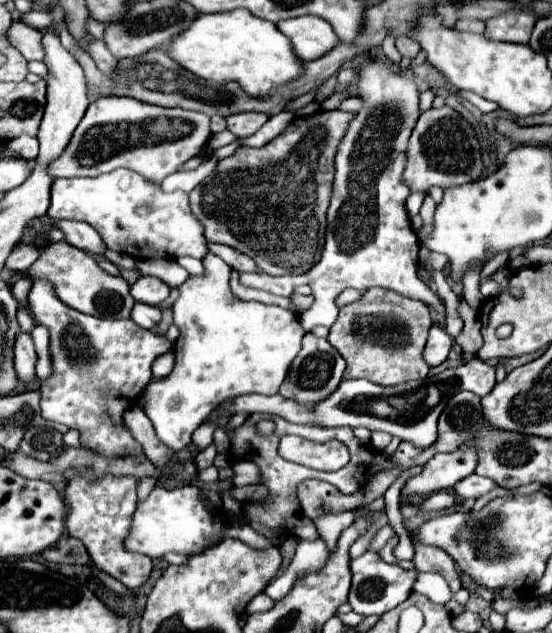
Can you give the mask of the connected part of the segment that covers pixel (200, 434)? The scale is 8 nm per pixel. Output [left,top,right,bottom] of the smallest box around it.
[193,424,215,452]

